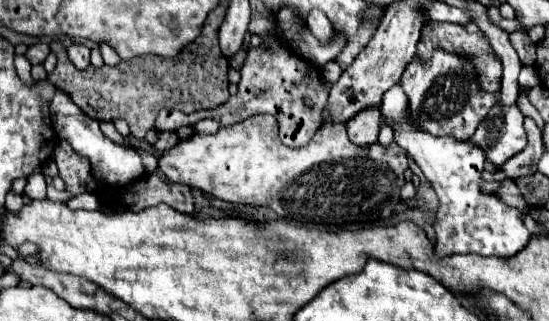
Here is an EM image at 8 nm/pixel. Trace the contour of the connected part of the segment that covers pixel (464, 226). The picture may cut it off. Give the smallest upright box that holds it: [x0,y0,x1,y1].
[381,82,531,258]

